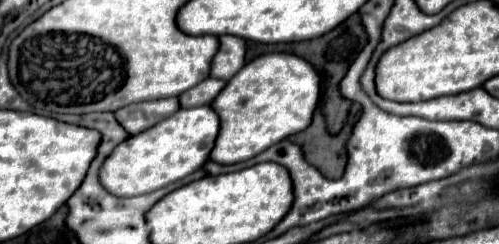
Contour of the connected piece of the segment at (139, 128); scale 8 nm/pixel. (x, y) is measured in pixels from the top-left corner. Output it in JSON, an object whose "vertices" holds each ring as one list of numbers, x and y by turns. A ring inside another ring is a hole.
{"vertices":[[161,98,161,100,129,104,127,108,115,112,115,118,129,134,139,134,155,126,159,120,175,114,177,110,179,110,177,98]]}

